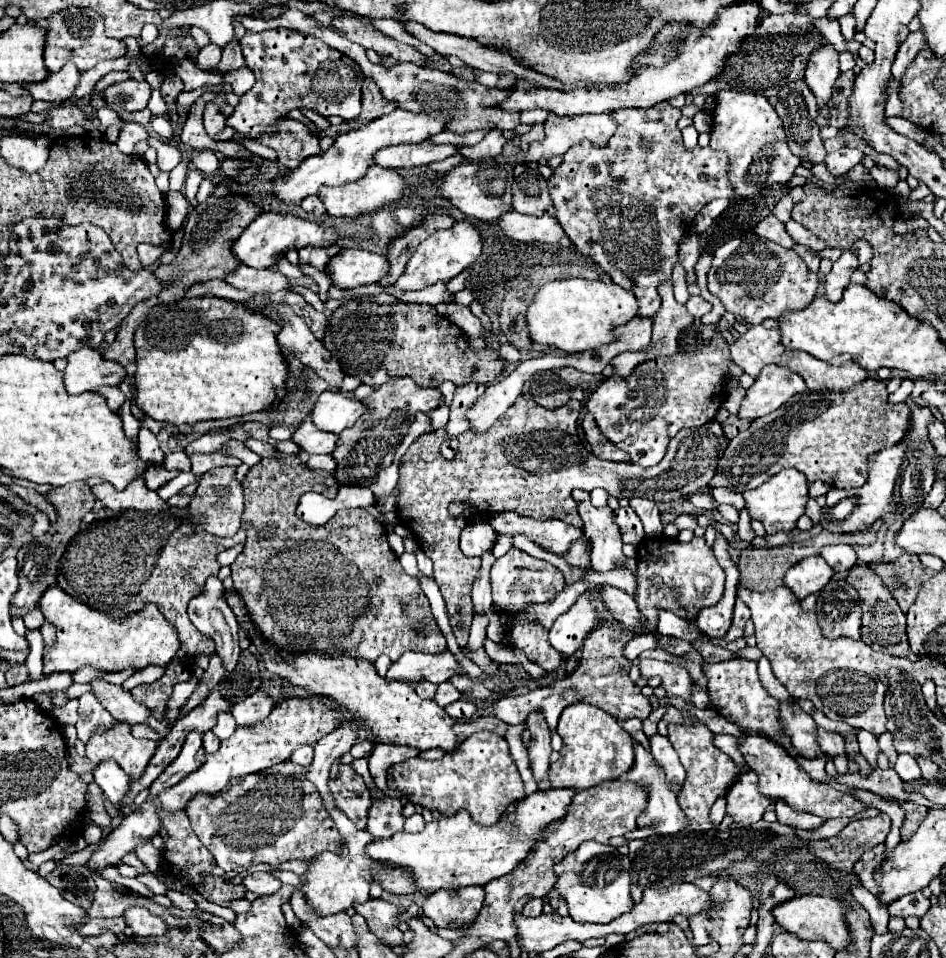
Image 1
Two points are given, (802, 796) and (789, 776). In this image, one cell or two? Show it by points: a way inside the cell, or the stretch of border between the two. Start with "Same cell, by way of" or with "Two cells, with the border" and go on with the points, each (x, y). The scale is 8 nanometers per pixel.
Same cell, by way of (795, 786)

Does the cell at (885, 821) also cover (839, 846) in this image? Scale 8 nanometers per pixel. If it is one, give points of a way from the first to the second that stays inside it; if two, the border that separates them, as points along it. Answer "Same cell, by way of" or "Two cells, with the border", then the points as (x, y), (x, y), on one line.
Same cell, by way of (864, 838)

